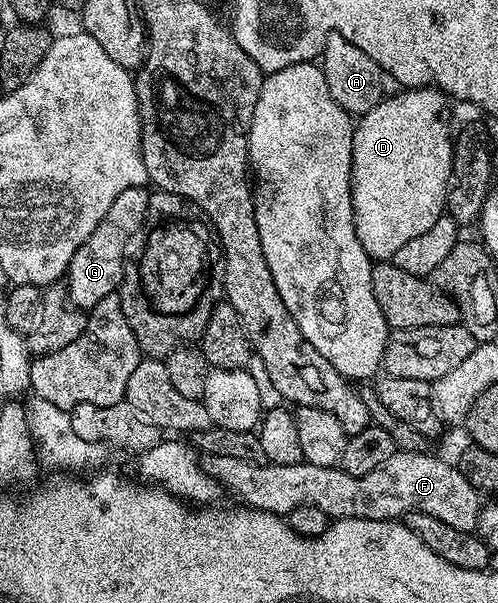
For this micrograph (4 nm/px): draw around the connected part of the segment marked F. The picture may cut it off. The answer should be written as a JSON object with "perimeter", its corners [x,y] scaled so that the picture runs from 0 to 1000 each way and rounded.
{"perimeter":[[[797,748],[767,773],[747,779],[739,788],[711,791],[685,774],[627,771],[612,765],[602,768],[500,768],[480,765],[474,758],[434,758],[406,755],[402,766],[408,781],[430,793],[440,809],[458,808],[492,839],[512,847],[536,847],[548,854],[574,857],[586,844],[610,836],[627,837],[651,849],[665,862],[675,861],[803,861],[831,849],[855,851],[894,869],[922,877],[924,882],[952,884],[962,867],[968,842],[964,818],[932,791],[922,773],[863,755],[861,750]]]}

